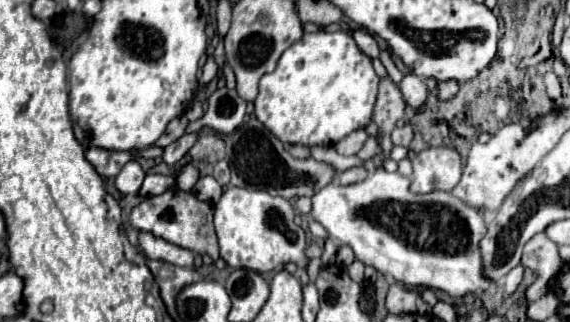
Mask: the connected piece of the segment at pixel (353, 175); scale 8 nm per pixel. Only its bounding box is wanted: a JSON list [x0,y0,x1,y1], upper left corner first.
[339,167,367,185]

